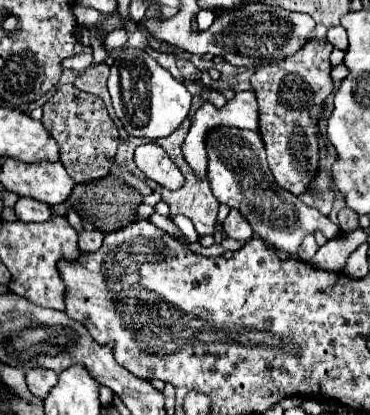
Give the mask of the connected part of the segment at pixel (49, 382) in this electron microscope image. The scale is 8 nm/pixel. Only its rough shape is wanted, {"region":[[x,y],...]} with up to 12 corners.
{"region":[[30,369],[26,383],[32,395],[46,397],[56,385],[52,369]]}

